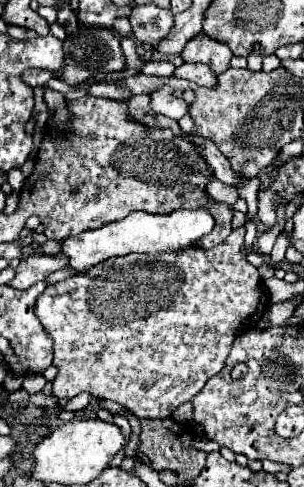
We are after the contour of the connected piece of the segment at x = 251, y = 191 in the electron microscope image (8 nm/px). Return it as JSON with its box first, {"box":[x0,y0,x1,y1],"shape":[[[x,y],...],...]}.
{"box":[234,180,260,220],"shape":[[[250,180],[250,182],[242,182],[242,184],[238,182],[234,188],[238,190],[240,198],[244,198],[246,204],[248,204],[246,218],[254,220],[256,212],[258,212],[258,188],[260,188],[260,180]]]}

